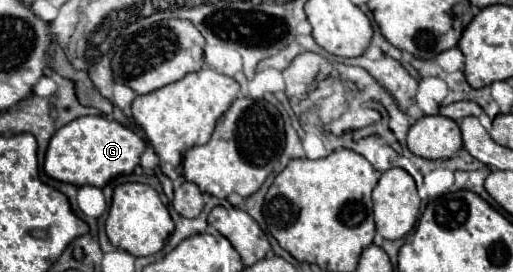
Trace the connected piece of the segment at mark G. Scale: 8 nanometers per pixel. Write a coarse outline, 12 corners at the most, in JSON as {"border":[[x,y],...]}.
{"border":[[107,116],[55,132],[43,170],[105,188],[131,174],[147,140]]}

